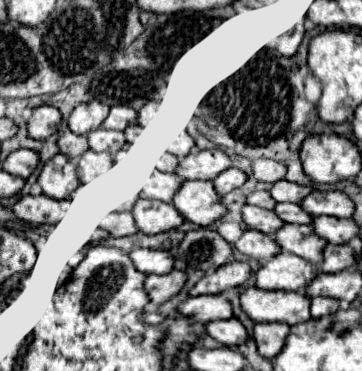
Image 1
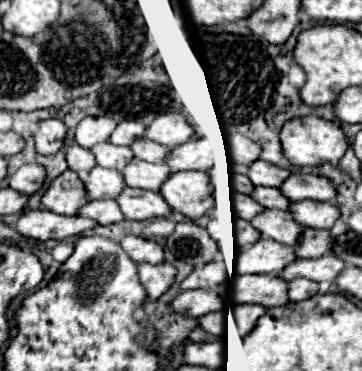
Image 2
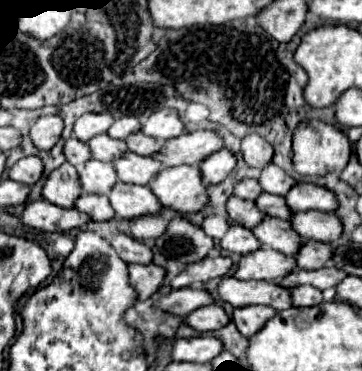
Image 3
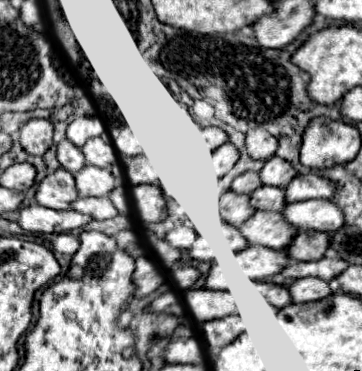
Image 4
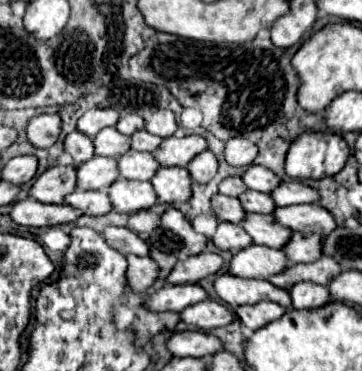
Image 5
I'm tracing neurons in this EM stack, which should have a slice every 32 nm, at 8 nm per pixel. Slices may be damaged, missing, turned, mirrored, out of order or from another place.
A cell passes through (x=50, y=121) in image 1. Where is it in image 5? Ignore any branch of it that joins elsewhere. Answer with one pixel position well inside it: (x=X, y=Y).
(x=44, y=130)

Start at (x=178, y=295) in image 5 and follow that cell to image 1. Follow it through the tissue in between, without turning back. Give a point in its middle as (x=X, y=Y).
(x=201, y=309)

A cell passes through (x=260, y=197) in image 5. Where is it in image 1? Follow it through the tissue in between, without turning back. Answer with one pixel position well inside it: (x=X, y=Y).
(x=292, y=212)

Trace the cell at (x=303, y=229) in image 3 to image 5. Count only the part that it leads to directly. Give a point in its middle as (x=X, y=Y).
(x=311, y=218)

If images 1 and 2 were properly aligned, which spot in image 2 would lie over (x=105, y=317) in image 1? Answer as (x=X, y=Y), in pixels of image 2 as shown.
(x=100, y=315)

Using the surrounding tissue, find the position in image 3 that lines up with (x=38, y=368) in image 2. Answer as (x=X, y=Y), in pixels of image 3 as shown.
(x=39, y=368)

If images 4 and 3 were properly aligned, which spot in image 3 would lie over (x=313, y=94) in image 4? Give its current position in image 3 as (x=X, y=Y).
(x=306, y=97)

